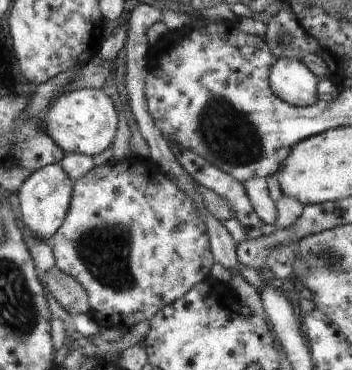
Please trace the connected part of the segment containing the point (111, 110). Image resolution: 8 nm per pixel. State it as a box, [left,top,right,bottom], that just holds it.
[44,87,117,157]

